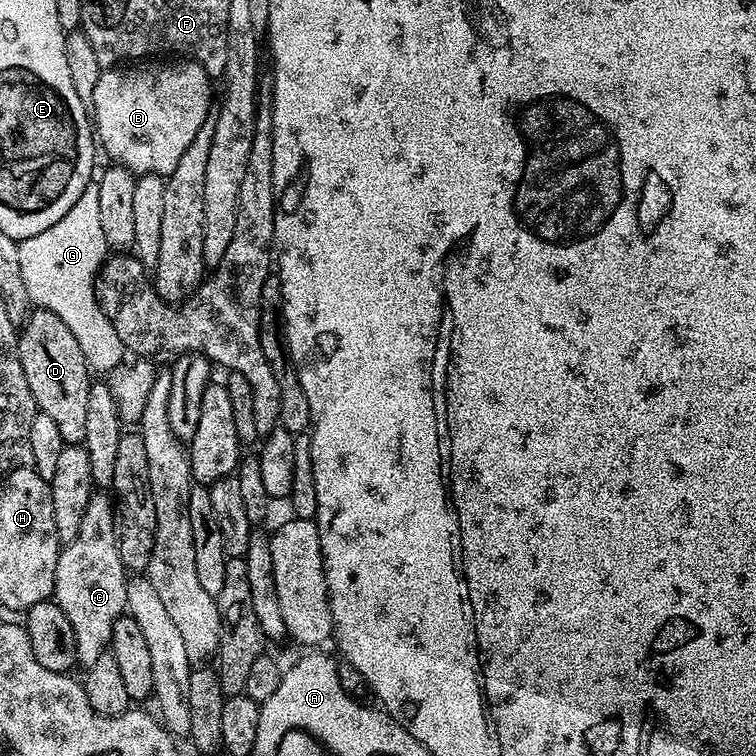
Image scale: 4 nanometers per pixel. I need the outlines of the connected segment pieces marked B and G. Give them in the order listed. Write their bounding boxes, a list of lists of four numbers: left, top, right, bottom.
[[90,62,214,178],[19,182,126,373]]

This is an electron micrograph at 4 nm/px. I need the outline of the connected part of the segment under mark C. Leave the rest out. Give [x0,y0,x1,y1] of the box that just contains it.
[54,494,130,666]

